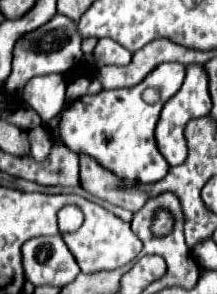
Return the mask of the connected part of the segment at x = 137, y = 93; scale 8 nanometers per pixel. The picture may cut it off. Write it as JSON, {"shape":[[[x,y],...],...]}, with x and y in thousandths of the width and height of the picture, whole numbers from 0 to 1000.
{"shape":[[[756,211],[608,299],[470,306],[433,327],[378,327],[286,381],[276,476],[350,524],[415,524],[544,605],[664,626],[756,605],[783,565],[728,510],[710,442],[756,347],[820,313],[839,279],[820,252],[848,252],[848,238],[848,218]]]}

